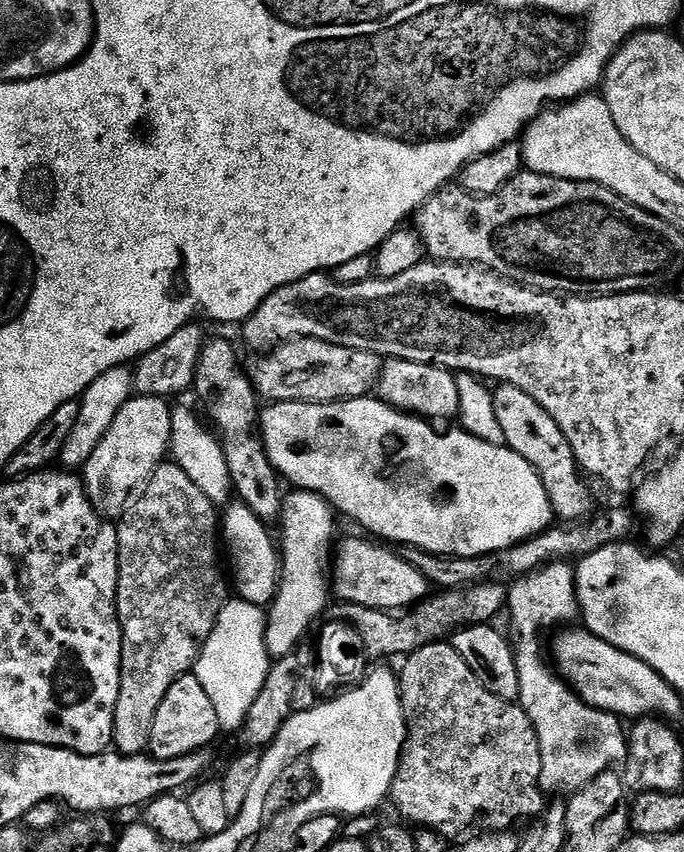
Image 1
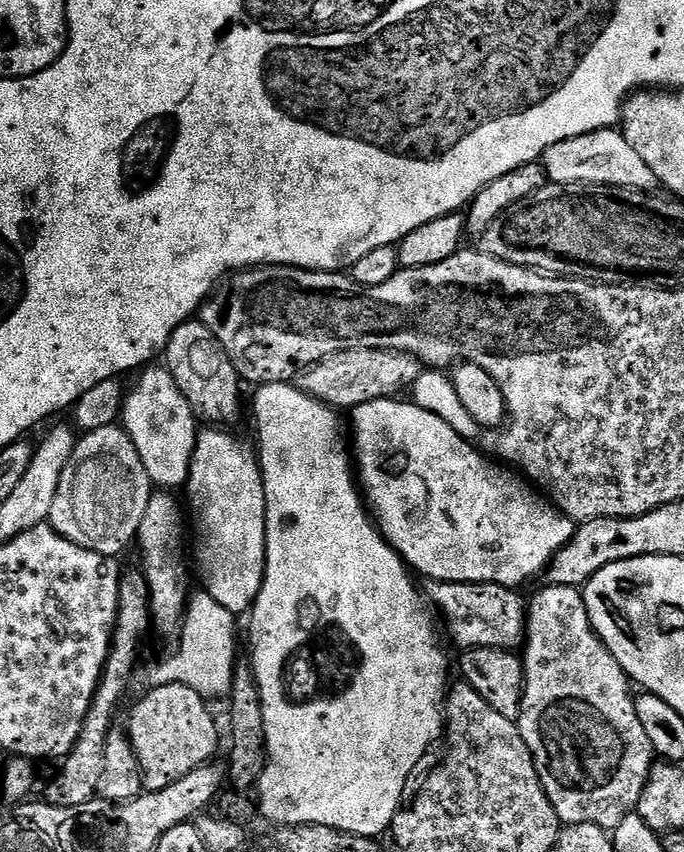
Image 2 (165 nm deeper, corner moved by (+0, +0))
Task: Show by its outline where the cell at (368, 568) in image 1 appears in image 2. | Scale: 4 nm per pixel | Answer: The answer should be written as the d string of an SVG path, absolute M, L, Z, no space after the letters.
M428 580L426 586L426 596L430 601L431 607L438 610L439 615L442 617L442 624L448 627L448 636L454 643L460 647L460 650L467 650L469 648L493 648L494 650L506 650L507 652L516 652L523 649L524 638L528 630L528 606L525 597L520 597L521 594L517 589L507 588L501 584L471 584L470 582L446 582L445 580Z

